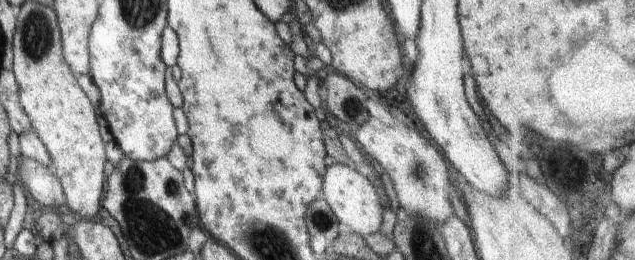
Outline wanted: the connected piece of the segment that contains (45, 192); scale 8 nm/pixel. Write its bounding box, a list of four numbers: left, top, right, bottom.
[18,158,65,207]

